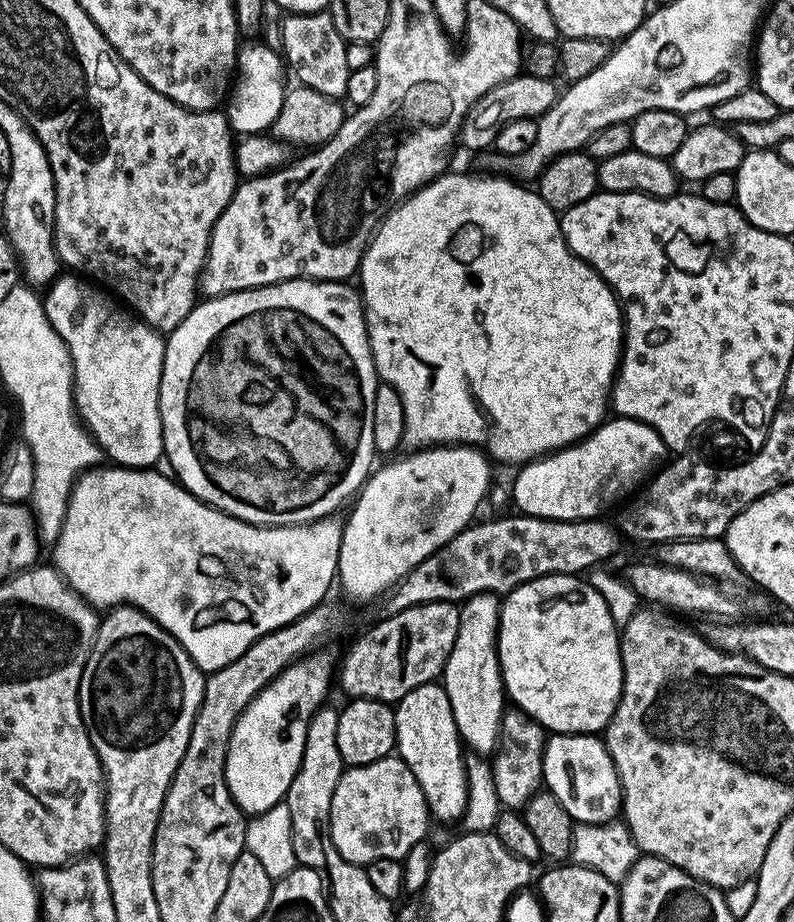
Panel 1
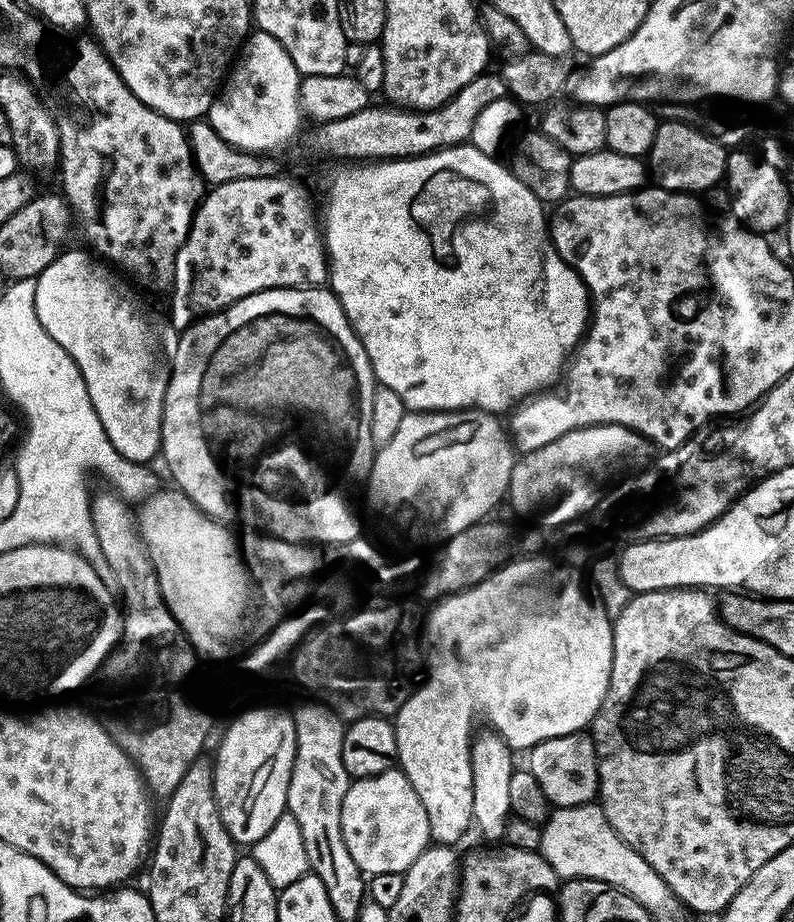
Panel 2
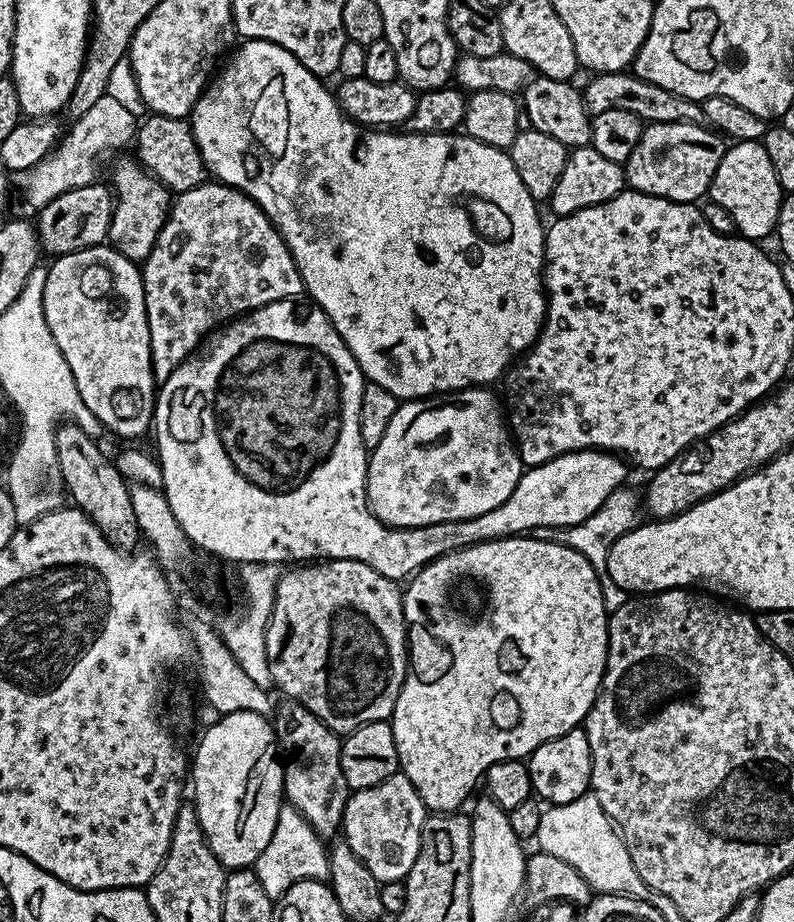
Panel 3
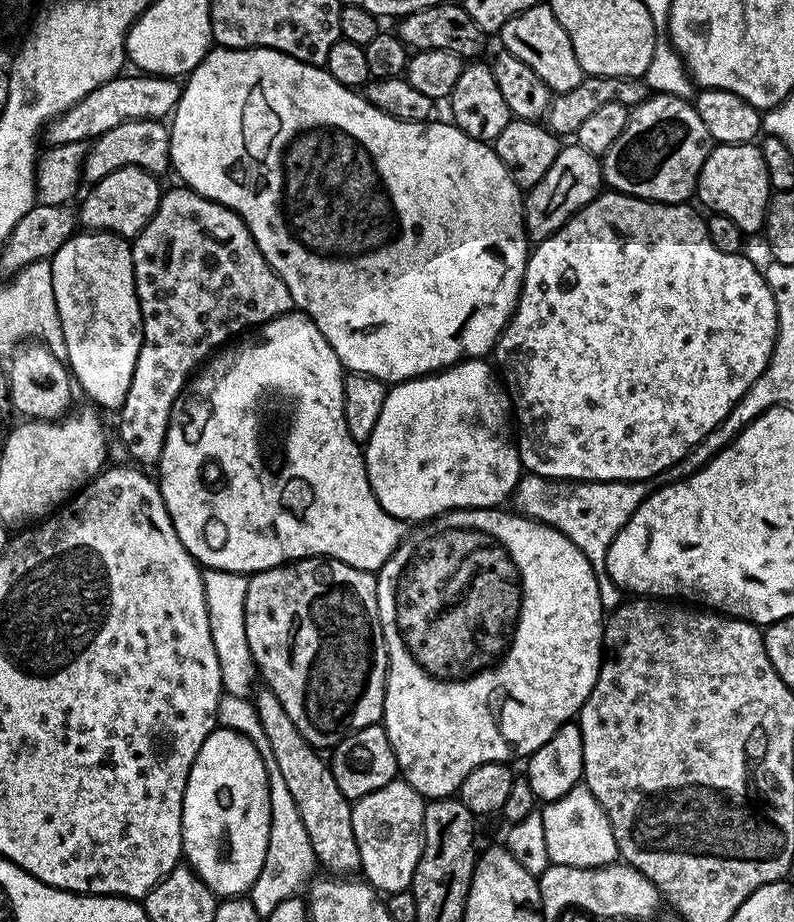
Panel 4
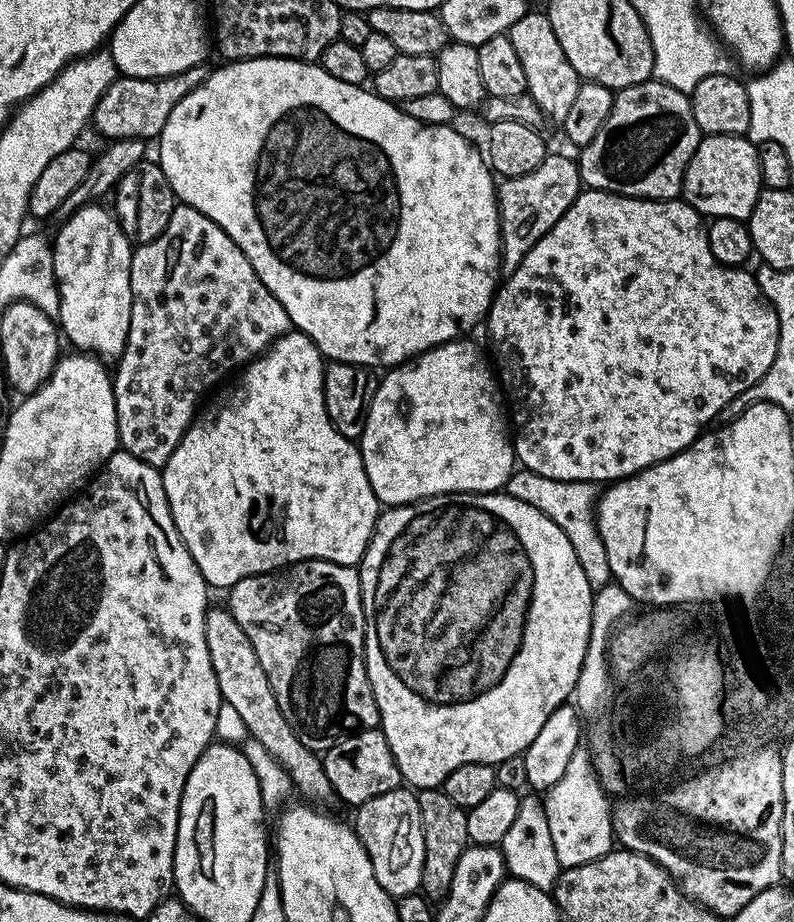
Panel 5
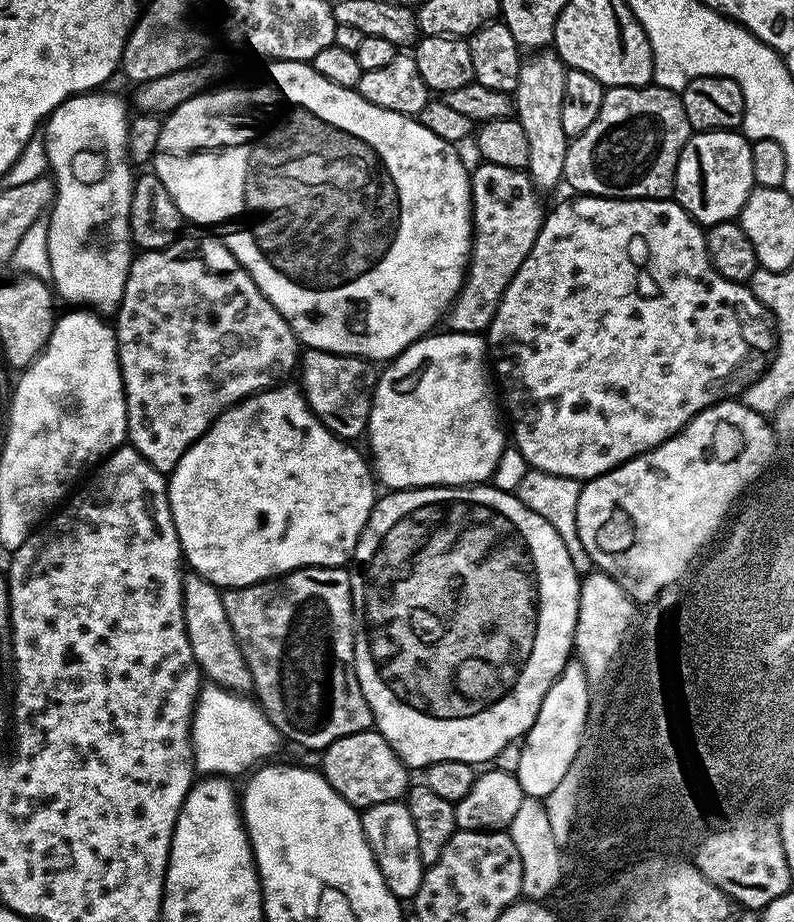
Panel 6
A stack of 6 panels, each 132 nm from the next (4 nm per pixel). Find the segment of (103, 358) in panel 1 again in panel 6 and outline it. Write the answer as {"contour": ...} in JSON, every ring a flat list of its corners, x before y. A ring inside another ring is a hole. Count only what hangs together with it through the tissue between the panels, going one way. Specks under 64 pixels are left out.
{"contour":[[93,90,78,96,72,96,66,102,62,102,56,107,55,112,48,117,42,128,42,139,44,149,48,155,48,167,50,175,56,185,56,198,50,209,48,221,48,245,50,246,50,270,52,278,51,287,55,295,64,300,69,300,69,305,83,306,88,310,95,310,100,314,112,314,119,309,122,302,122,294,126,290,126,278,134,259,134,241,132,239,132,227,128,221,128,215,132,209,132,190,134,187,134,165,128,154,128,122,130,111,124,105,124,100,112,90]]}

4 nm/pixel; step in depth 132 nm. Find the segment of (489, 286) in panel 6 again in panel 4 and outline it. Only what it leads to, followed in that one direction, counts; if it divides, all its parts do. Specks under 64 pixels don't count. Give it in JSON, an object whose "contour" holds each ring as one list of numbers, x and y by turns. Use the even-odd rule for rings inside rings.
{"contour":[[577,142,568,143,561,147,558,158,554,158,554,166,546,170,542,182,527,193,528,209,523,209,522,215,526,231,533,241,542,241,557,232,579,208,585,208,602,191,601,161]]}

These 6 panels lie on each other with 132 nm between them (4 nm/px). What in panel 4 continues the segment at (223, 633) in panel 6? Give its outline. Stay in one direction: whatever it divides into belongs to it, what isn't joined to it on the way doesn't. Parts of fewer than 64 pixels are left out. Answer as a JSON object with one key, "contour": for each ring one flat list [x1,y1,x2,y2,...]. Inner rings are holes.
{"contour":[[265,694,254,700,256,712,264,723,263,739,268,739,268,748,276,759,276,768,280,771,283,787,290,790,294,797,294,806,298,806,298,814,302,814,302,824,306,826,306,834,310,834,310,846,314,846,317,865,326,868,330,874,356,874,360,872,360,855,358,854,358,838,354,838,354,822,352,821,352,804,338,790,338,782,334,782,334,774,329,761,319,756,317,749,300,733,298,726,290,722,290,714,278,702,278,698]]}

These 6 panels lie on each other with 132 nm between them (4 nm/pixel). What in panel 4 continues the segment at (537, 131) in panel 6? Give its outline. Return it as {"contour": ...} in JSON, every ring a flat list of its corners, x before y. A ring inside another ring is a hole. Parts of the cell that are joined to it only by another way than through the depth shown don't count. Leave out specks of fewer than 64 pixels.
{"contour":[[542,2,538,6,530,6,530,10,522,10,498,34,498,40,501,40,503,51,510,53,514,58,526,62,534,74,551,88,553,93,559,94,574,90,578,82,582,82,585,73,578,66,578,58,572,49,570,38,566,30,562,30,562,22,554,18,554,10,547,2]]}

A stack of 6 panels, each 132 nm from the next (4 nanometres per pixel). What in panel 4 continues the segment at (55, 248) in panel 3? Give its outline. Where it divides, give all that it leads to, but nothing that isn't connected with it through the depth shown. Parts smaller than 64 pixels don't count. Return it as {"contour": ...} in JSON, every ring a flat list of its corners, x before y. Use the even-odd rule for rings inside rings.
{"contour":[[126,166,106,174,106,178,95,181,92,188,78,204,78,224,81,229,92,234,115,234,125,238,134,238,134,230,138,230,140,222,153,210,154,200,160,200,162,187,157,173,147,168]]}

